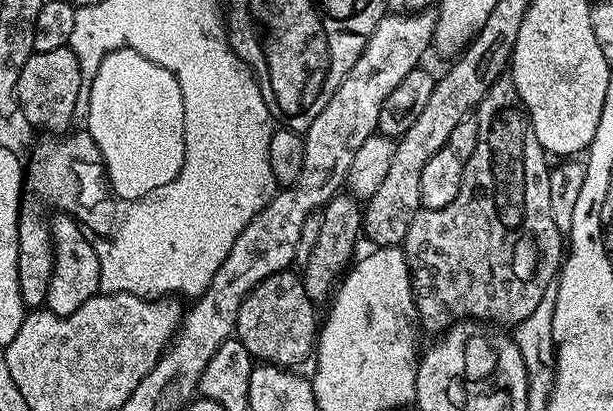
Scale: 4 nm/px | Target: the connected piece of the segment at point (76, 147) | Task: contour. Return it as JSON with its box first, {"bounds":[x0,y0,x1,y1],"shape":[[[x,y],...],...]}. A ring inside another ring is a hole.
{"bounds":[19,130,115,310],"shape":[[[88,130],[77,131],[46,135],[42,144],[34,146],[33,157],[27,160],[19,214],[19,294],[29,310],[44,305],[51,286],[53,237],[49,208],[76,218],[98,237],[108,237],[115,228],[114,201],[101,151]]]}

